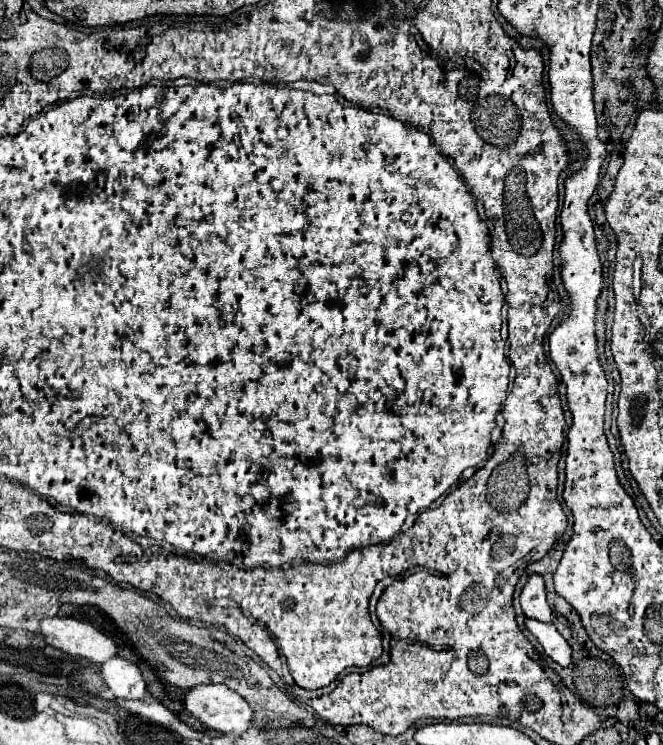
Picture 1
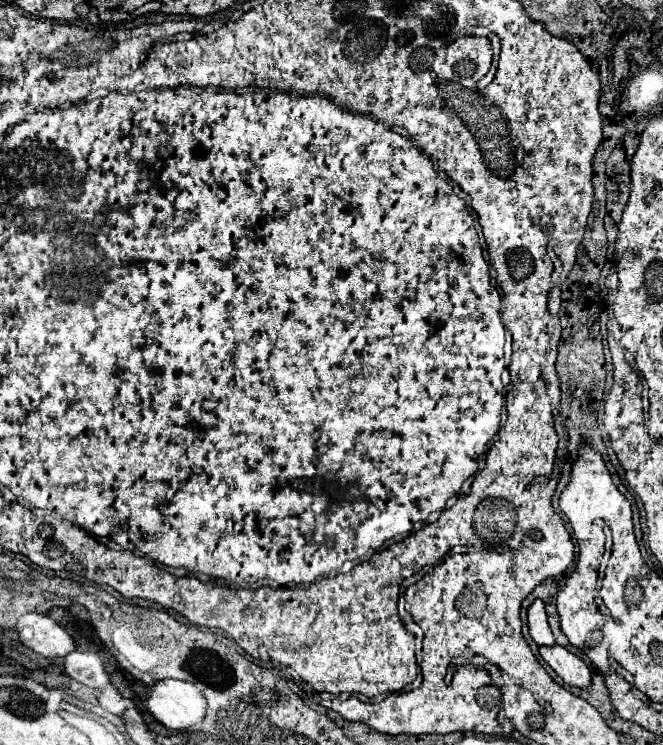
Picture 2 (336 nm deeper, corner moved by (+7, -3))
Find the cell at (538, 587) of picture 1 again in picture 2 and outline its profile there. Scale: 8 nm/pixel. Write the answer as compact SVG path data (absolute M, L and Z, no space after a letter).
M538 599L530 605L528 609L528 627L530 627L530 635L538 645L546 645L552 647L554 645L554 635L550 631L548 619L546 619L546 611L544 611L544 603Z

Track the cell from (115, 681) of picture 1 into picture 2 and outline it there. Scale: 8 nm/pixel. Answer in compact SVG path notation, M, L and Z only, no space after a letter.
M72 651L64 657L64 671L78 683L84 683L92 689L102 689L110 685L110 677L104 671L104 665L96 653Z

